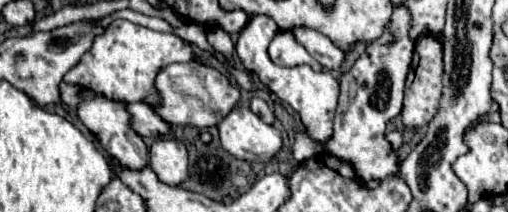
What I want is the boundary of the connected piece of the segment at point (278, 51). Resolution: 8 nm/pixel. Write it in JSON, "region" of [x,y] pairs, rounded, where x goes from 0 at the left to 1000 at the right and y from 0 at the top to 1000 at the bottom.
{"region":[[[549,146],[533,212],[530,212],[530,269],[541,307],[553,316],[581,316],[581,307],[608,307],[616,335],[632,335],[636,307],[624,297],[600,222],[589,222],[589,203],[581,203],[581,184],[573,184],[573,165],[565,165],[565,146]]]}

